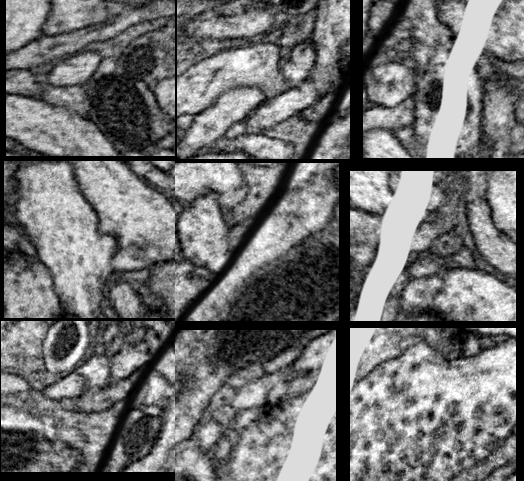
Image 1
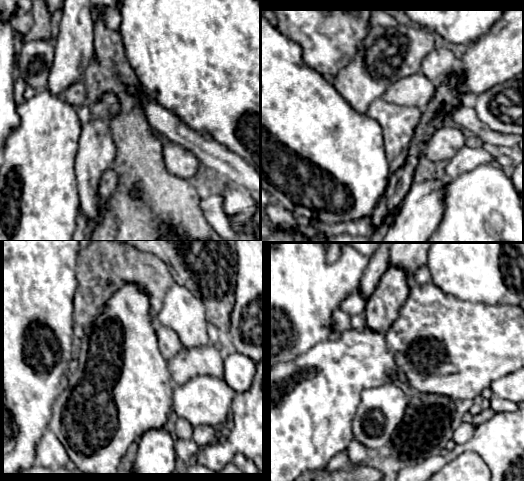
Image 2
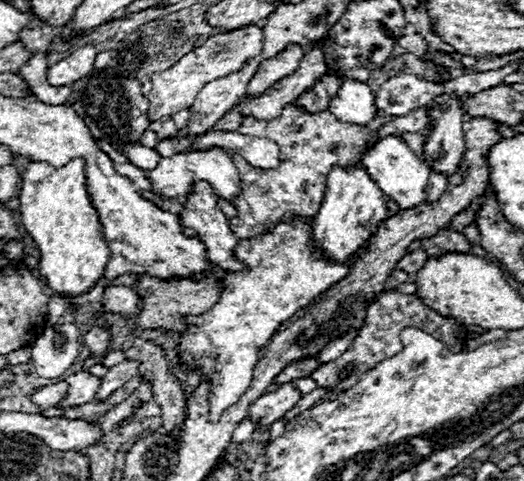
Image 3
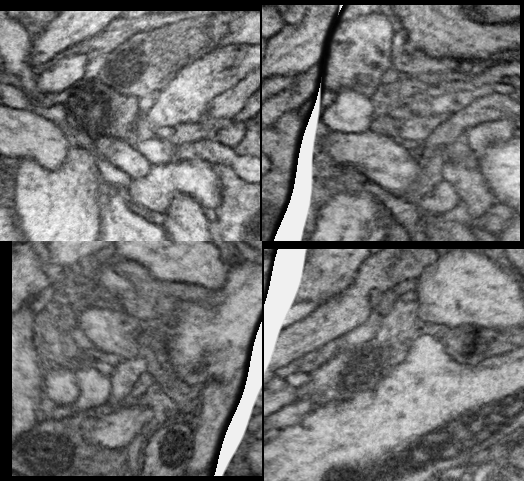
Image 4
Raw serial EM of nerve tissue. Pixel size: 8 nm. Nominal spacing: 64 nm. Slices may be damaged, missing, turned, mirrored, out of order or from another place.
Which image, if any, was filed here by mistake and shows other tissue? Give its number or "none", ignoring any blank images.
2

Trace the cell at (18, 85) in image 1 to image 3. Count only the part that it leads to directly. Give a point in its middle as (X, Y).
(11, 86)

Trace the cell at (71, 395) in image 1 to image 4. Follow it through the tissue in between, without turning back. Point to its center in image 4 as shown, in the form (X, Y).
(60, 389)

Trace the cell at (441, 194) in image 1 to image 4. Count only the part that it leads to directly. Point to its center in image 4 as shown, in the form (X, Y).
(443, 199)

